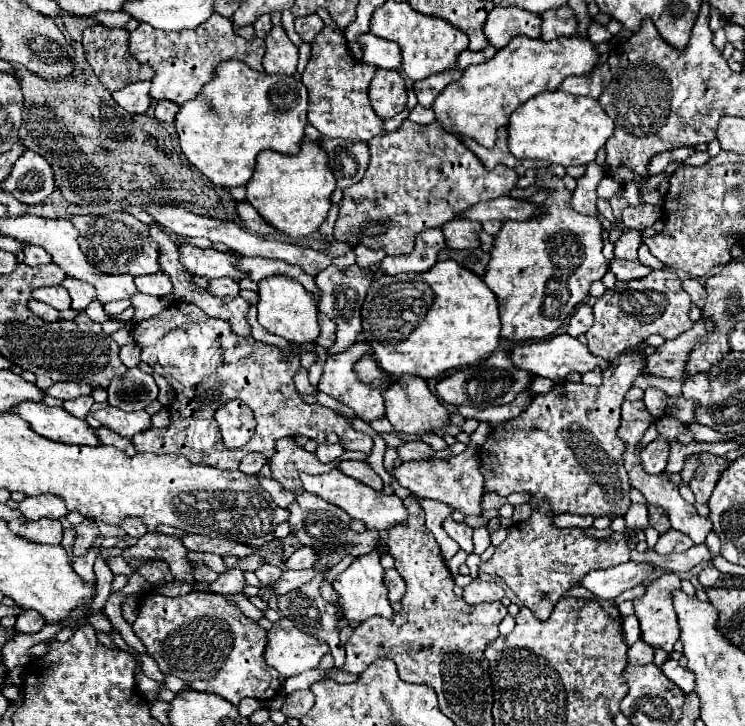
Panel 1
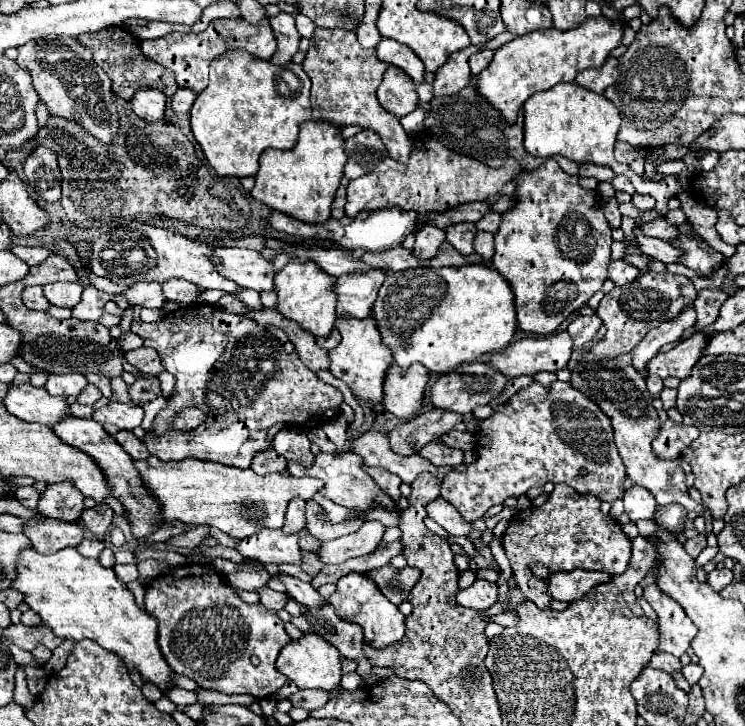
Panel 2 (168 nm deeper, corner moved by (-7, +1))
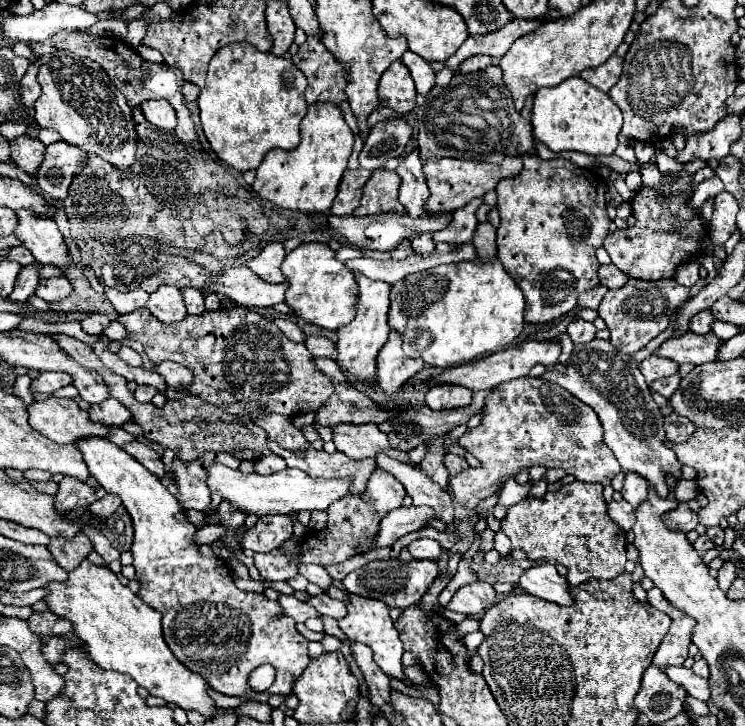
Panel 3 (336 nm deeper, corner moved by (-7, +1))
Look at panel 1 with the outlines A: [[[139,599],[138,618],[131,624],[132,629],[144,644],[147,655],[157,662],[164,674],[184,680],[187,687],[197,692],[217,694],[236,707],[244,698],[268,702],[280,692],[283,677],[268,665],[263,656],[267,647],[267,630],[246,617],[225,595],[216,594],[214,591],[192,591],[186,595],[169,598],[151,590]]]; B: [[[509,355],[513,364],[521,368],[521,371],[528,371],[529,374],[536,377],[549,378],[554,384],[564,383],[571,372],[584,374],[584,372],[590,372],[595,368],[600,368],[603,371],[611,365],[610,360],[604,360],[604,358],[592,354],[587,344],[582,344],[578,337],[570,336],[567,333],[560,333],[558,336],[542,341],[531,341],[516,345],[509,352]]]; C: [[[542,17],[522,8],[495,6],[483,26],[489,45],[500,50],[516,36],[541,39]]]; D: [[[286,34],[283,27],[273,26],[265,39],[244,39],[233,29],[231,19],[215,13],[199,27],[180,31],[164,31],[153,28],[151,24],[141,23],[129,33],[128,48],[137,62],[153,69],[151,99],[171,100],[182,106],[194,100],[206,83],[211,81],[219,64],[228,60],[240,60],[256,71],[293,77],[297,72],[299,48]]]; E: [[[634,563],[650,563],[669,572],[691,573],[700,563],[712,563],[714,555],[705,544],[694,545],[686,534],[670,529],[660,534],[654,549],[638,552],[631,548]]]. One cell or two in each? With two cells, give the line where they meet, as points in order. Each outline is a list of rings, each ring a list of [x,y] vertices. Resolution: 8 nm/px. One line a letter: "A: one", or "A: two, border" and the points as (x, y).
A: one
B: one
C: one
D: two, border (264, 39), (265, 52), (261, 58), (263, 70)
E: two, border (694, 545), (684, 551), (667, 554), (657, 553), (653, 550)

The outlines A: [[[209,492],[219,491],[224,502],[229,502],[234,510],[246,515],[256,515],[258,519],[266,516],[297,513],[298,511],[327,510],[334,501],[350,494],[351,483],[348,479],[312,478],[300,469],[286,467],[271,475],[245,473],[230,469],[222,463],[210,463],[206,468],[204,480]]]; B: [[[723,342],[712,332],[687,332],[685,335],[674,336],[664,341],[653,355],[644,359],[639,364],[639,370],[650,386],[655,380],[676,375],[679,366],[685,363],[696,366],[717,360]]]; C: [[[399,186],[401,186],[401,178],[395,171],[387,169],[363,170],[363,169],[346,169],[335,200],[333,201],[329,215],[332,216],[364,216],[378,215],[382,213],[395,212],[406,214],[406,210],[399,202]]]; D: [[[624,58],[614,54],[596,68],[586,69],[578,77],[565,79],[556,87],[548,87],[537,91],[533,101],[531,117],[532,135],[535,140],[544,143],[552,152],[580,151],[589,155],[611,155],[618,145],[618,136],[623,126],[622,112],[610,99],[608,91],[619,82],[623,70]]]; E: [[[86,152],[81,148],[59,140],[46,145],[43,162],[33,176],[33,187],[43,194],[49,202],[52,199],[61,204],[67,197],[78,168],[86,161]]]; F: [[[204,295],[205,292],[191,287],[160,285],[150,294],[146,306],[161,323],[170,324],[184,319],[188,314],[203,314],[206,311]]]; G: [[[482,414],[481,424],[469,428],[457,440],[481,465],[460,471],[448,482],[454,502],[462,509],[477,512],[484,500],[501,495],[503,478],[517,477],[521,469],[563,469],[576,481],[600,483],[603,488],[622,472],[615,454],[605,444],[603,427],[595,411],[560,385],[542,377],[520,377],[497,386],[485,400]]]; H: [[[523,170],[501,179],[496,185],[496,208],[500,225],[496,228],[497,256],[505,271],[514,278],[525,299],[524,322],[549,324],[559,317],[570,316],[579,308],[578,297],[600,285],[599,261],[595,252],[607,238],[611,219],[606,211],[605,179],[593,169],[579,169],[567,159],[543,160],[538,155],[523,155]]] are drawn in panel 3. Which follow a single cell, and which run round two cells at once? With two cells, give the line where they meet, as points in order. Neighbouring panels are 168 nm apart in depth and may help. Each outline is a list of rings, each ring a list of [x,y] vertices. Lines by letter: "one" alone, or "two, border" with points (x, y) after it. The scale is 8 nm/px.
A: one
B: two, border (653, 354), (670, 358), (679, 365)
C: two, border (372, 172), (361, 185), (359, 202), (352, 211), (352, 214)
D: two, border (580, 77), (594, 86), (607, 93)
E: one
F: two, border (180, 288), (180, 297), (188, 313)
G: one
H: one

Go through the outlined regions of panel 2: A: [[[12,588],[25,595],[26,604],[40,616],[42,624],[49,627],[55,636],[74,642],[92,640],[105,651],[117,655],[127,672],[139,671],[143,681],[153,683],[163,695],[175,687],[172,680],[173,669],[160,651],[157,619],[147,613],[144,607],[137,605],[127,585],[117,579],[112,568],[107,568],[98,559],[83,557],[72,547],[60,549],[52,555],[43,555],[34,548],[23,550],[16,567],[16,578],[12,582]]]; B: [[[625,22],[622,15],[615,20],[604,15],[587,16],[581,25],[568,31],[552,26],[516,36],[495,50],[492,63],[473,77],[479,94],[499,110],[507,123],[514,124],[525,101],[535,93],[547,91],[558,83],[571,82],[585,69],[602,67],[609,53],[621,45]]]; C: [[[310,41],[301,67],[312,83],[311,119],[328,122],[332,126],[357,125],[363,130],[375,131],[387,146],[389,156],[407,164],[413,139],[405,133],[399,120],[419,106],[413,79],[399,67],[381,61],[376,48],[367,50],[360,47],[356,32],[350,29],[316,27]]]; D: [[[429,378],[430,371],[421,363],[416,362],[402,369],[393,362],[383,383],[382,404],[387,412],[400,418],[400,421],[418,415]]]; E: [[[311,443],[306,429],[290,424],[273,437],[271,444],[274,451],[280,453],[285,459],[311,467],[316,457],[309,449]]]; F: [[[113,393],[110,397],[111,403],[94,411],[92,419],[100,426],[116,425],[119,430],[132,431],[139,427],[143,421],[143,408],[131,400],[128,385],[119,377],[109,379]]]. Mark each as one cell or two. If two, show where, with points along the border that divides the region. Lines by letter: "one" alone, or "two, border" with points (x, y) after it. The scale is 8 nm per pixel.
A: one
B: one
C: two, border (389, 65), (382, 75), (375, 95), (378, 102), (399, 119)
D: one
E: one
F: two, border (111, 401), (125, 402), (138, 405)

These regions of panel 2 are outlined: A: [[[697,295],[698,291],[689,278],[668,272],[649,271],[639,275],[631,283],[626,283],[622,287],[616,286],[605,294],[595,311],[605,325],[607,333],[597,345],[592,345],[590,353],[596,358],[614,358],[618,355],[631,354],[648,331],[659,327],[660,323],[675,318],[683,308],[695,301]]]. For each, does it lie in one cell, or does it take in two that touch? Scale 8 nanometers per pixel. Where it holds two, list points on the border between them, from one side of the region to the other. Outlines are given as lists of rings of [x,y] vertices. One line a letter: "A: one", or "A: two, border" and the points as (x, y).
A: one

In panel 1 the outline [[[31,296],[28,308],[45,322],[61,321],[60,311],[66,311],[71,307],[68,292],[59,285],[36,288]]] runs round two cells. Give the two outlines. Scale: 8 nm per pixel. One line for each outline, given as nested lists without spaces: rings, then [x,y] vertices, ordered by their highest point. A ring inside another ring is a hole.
[[[59,285],[39,287],[32,291],[32,299],[49,304],[58,311],[66,311],[71,307],[71,298],[64,287]]]
[[[30,299],[28,308],[32,310],[33,314],[36,314],[36,316],[39,316],[41,320],[44,320],[45,322],[61,321],[60,311],[55,310],[55,308],[52,308],[49,304],[44,304],[44,302]]]

